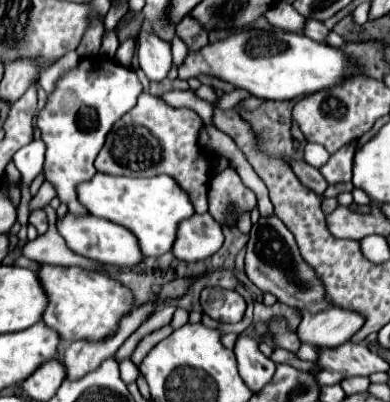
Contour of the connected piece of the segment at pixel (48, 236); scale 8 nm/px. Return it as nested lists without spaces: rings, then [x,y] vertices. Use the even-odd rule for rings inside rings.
[[[49,205],[43,207],[43,211],[47,213],[49,219],[49,229],[47,233],[39,235],[35,241],[29,241],[23,247],[23,255],[41,263],[41,265],[59,265],[59,267],[83,267],[83,269],[93,269],[93,271],[101,271],[99,261],[89,261],[87,257],[79,257],[77,253],[71,253],[71,249],[67,249],[67,245],[63,245],[63,237],[57,235],[55,229],[55,209],[51,209]]]

